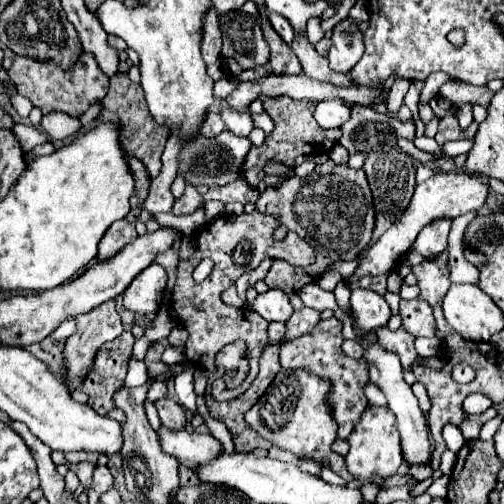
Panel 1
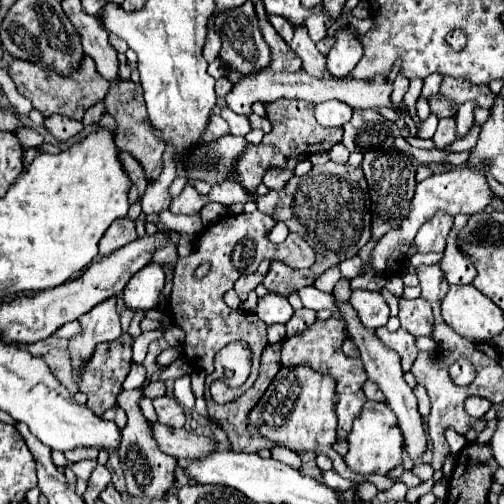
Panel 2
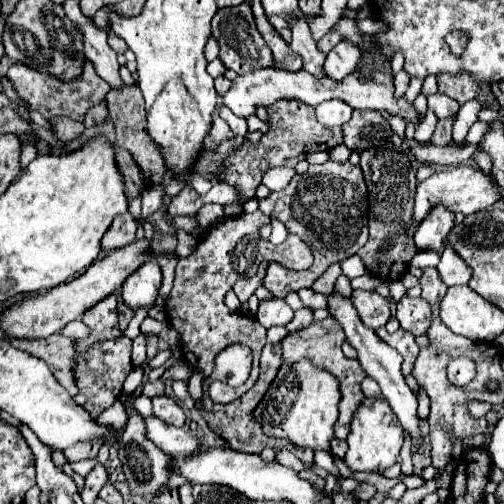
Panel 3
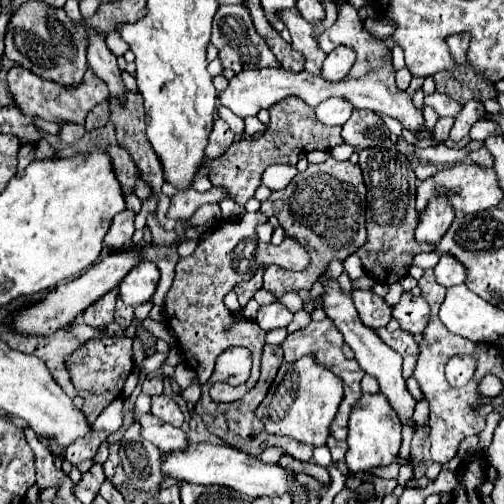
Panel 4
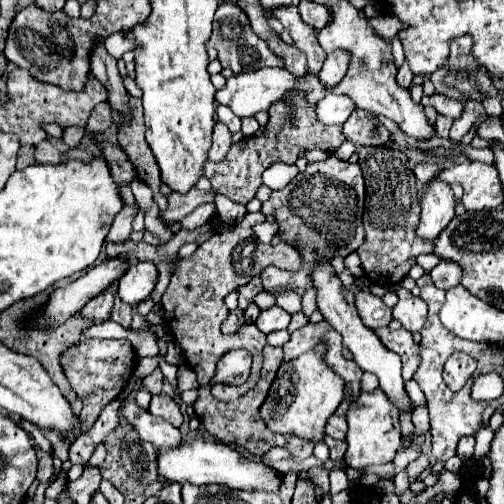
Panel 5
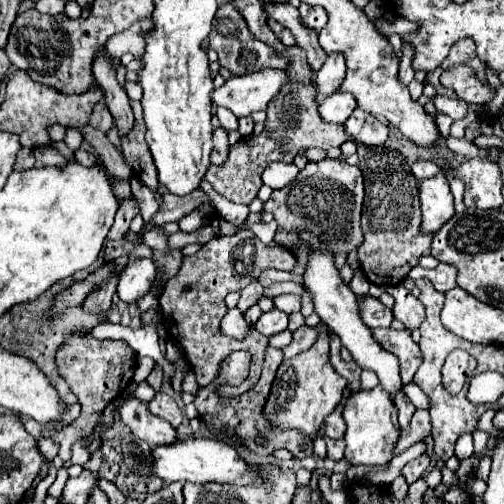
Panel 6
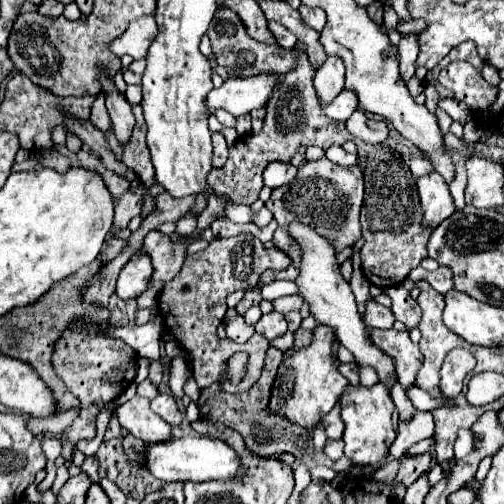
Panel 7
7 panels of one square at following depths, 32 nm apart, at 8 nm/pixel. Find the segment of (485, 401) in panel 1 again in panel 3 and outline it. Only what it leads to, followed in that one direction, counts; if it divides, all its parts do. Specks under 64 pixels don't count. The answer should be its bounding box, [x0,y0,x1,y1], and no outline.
[468,401,492,418]

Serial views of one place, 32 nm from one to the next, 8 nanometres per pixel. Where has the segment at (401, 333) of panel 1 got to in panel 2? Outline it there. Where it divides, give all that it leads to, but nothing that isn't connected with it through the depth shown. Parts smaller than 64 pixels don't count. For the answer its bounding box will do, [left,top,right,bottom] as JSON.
[376,328,418,372]

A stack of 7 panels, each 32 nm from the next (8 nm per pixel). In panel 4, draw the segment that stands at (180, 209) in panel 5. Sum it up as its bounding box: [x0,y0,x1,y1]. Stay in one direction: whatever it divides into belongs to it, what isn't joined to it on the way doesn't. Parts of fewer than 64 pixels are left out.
[168,188,228,220]

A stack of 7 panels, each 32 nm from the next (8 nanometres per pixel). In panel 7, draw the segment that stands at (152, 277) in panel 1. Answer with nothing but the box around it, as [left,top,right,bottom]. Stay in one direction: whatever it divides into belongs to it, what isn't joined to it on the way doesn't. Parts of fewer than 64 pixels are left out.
[116,254,152,300]

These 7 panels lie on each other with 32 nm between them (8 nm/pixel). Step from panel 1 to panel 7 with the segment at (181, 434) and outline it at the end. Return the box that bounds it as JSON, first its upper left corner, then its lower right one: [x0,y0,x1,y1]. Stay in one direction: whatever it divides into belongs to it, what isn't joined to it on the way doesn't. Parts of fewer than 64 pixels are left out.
[116,396,172,444]

